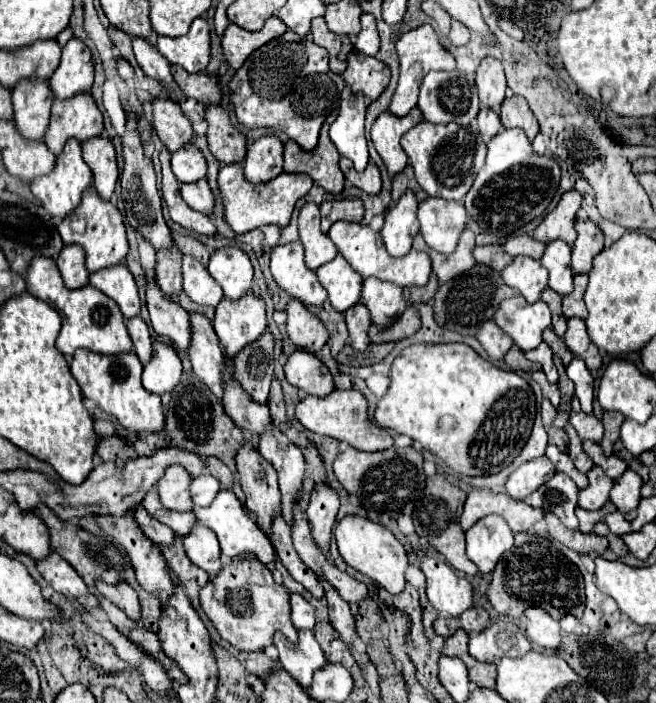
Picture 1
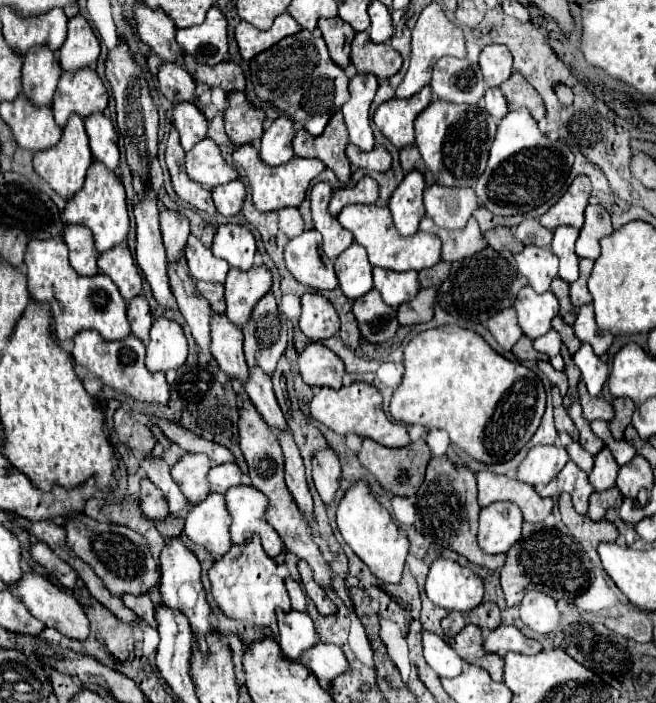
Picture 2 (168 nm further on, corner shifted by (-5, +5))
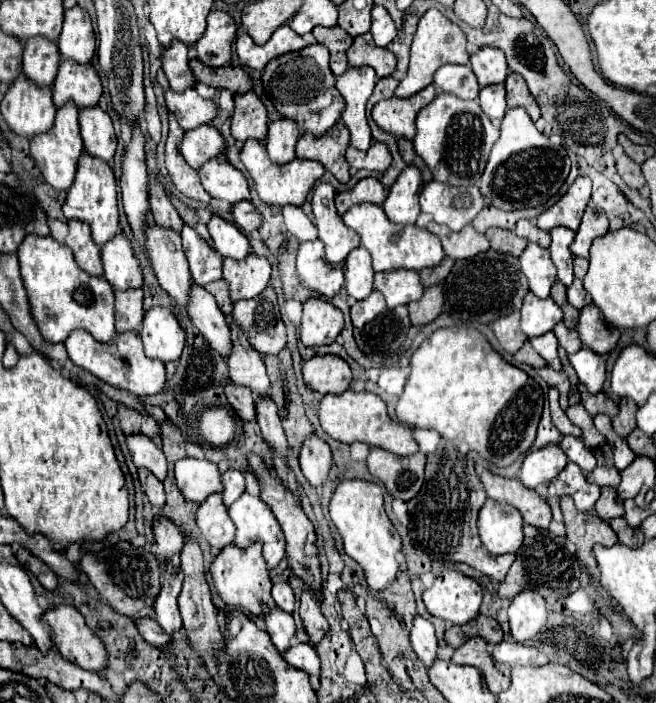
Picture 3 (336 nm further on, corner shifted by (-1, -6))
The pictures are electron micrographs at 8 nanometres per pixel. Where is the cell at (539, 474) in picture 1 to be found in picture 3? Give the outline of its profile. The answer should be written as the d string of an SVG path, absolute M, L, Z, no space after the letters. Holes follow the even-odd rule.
M547 444L545 448L533 450L525 454L519 480L527 488L537 488L541 484L549 484L567 464L565 452L559 448L559 444Z

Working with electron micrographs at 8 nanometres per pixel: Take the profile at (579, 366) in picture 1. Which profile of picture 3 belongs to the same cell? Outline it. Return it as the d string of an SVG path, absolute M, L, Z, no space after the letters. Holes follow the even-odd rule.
M581 348L579 352L569 356L579 380L587 386L591 394L599 392L605 382L605 360L597 352Z

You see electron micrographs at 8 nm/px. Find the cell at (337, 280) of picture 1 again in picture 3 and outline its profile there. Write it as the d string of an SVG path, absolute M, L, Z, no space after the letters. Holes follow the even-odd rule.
M355 248L345 264L345 290L351 298L363 300L373 292L373 268L371 268L371 254L365 248Z

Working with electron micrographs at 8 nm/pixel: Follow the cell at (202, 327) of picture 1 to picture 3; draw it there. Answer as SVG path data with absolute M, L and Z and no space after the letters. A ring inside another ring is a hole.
M149 222L145 246L163 290L177 302L177 306L187 308L191 272L181 248L181 236L171 232L171 228L155 228L155 222Z

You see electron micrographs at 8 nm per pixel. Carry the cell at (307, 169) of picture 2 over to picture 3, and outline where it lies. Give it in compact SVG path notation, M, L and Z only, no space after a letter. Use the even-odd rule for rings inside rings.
M247 140L243 150L241 150L241 160L243 160L245 168L251 174L261 200L267 202L267 204L275 204L275 206L285 206L285 204L301 206L305 202L307 194L311 192L311 188L315 186L315 182L325 172L323 164L319 164L315 160L295 158L295 160L291 160L287 164L271 164L271 160L267 160L267 148L265 148L265 144L261 140Z

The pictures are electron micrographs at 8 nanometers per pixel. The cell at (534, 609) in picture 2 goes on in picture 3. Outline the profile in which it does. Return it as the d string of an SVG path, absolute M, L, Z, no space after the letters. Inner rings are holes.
M523 590L519 596L511 600L509 606L509 626L511 634L517 642L525 642L535 638L547 620L547 608L545 600L539 596L539 592Z

